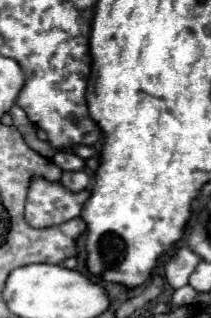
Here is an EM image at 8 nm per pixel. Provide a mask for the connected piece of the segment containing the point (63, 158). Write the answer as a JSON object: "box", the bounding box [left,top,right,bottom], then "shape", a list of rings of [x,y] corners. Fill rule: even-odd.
{"box":[52,150,84,170],"shape":[[[58,150],[52,156],[52,162],[60,166],[62,170],[82,170],[84,168],[84,160],[78,158],[72,150]]]}

